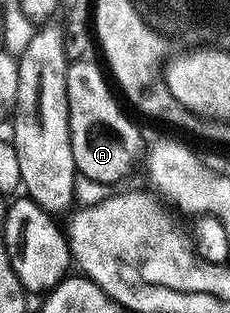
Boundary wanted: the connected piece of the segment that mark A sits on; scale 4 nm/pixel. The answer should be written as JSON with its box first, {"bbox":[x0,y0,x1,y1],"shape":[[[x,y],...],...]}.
{"bbox":[67,58,141,186],"shape":[[[93,58],[75,60],[67,70],[71,154],[75,154],[75,166],[80,175],[88,180],[112,186],[119,183],[136,166],[137,159],[141,156],[141,132],[129,121],[128,114],[117,105],[118,97],[102,65],[98,64]]]}

